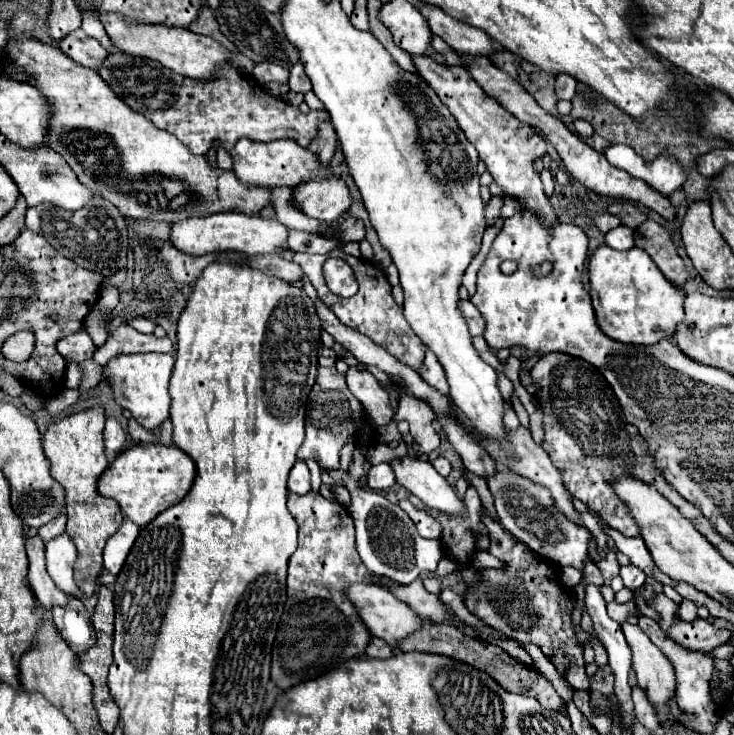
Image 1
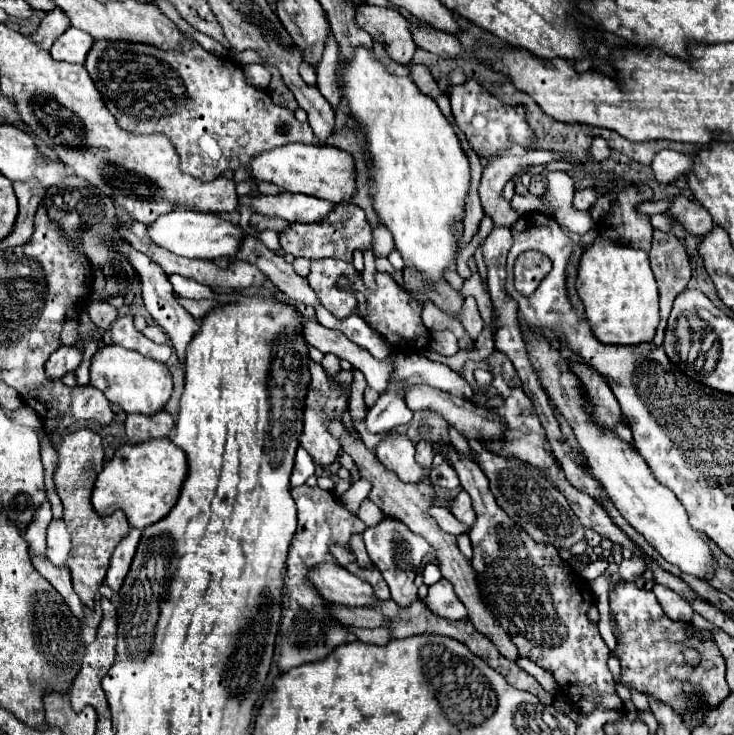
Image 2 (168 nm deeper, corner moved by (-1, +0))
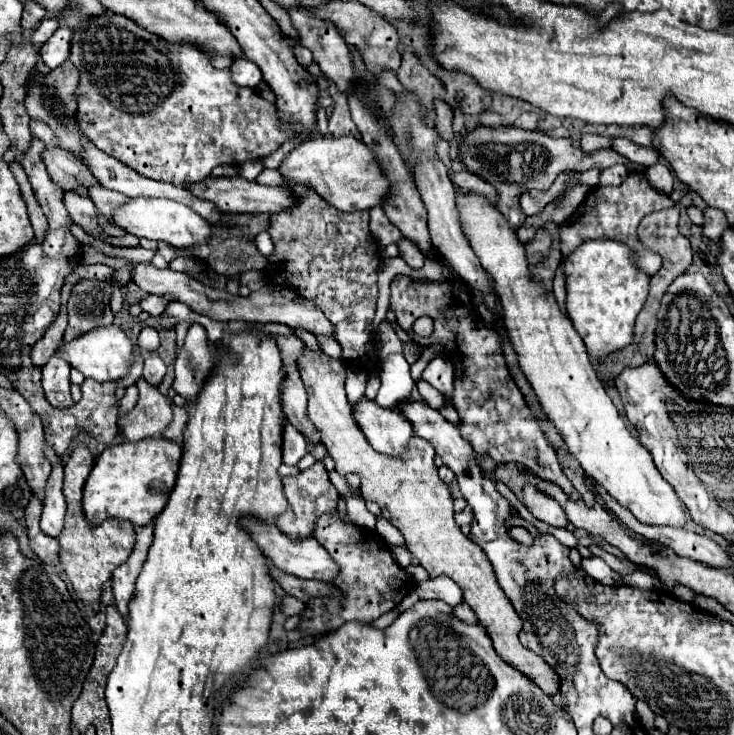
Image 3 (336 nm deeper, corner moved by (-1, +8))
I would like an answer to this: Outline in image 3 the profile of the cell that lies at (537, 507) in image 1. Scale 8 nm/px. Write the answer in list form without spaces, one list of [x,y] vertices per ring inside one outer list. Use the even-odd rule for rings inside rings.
[[[531,485],[525,487],[523,505],[527,507],[527,511],[529,511],[537,521],[543,521],[543,523],[547,523],[547,525],[565,527],[565,525],[569,523],[567,517],[565,517],[565,511],[561,509],[561,505],[557,505],[557,501],[553,501],[551,497],[547,497],[545,493],[537,491],[537,489],[531,487]]]

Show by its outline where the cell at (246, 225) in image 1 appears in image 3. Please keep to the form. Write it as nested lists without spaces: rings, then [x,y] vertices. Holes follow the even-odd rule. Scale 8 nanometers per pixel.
[[[133,197],[127,201],[127,205],[121,205],[121,209],[117,209],[117,213],[113,213],[113,225],[125,229],[127,233],[131,233],[139,239],[145,237],[145,239],[153,239],[153,241],[165,241],[179,249],[205,243],[211,235],[209,221],[205,221],[201,215],[197,215],[191,207],[171,201],[171,199]]]

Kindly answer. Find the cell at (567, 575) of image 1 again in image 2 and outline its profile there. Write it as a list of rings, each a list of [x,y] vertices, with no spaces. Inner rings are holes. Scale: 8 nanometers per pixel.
[[[595,561],[595,563],[589,563],[585,569],[581,569],[581,571],[577,571],[577,573],[579,573],[585,581],[591,583],[591,581],[595,581],[595,579],[607,569],[607,565],[609,565],[607,561]]]

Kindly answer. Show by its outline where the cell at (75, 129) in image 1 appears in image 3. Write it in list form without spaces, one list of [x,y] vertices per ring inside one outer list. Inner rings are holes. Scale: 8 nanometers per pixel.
[[[67,59],[63,65],[53,69],[49,75],[37,75],[35,83],[29,87],[31,93],[25,97],[25,107],[29,111],[29,117],[45,121],[59,137],[59,147],[73,151],[73,153],[77,153],[77,149],[81,149],[81,135],[83,135],[79,129],[79,123],[75,119],[77,99],[73,93],[75,93],[77,85],[79,85],[79,71]]]

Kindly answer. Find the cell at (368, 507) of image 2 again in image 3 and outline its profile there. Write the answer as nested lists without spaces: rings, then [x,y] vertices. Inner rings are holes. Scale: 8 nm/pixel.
[[[379,517],[377,519],[377,533],[393,547],[393,545],[401,545],[401,547],[407,548],[407,543],[401,535],[401,531],[397,527],[393,527],[385,517]]]

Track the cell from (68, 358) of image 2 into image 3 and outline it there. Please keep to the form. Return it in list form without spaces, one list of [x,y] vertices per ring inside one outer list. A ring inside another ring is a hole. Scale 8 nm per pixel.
[[[53,355],[49,363],[43,367],[43,391],[53,407],[65,409],[73,405],[71,389],[69,389],[71,387],[69,371],[71,367],[59,355]]]

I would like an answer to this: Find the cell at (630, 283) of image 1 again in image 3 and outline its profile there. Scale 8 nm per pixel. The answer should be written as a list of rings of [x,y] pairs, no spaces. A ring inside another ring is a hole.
[[[605,237],[585,241],[563,259],[567,315],[587,345],[593,359],[601,359],[619,349],[621,343],[633,341],[633,325],[647,301],[649,277],[633,265],[627,245]]]

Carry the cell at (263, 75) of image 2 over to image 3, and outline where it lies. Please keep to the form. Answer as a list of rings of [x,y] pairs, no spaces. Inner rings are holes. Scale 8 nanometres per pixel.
[[[235,59],[231,65],[231,77],[235,85],[251,87],[255,89],[261,83],[261,71],[253,61],[247,59]]]

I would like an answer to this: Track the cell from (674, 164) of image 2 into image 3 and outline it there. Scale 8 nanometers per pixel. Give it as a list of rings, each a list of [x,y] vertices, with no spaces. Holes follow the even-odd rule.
[[[657,163],[657,165],[647,167],[645,177],[647,177],[647,181],[649,181],[657,191],[661,191],[661,193],[665,193],[665,195],[671,195],[671,191],[673,191],[673,177],[671,177],[671,171],[669,171],[665,165]]]

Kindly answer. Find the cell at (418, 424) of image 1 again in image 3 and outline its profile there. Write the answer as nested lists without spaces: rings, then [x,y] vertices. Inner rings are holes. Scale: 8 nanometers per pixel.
[[[305,351],[297,359],[297,367],[309,395],[307,415],[321,433],[321,443],[333,457],[337,473],[355,473],[361,477],[363,499],[375,501],[381,507],[383,517],[403,533],[409,551],[421,561],[429,577],[451,577],[461,587],[463,601],[475,611],[479,623],[485,625],[499,657],[525,673],[537,687],[541,687],[545,695],[553,697],[559,691],[559,677],[541,657],[519,643],[517,635],[523,629],[523,621],[521,617],[517,617],[511,601],[497,585],[493,567],[483,549],[469,541],[469,537],[465,537],[455,523],[451,493],[447,485],[439,479],[433,465],[433,447],[421,437],[413,435],[409,441],[409,449],[405,449],[405,457],[377,453],[353,419],[351,405],[345,395],[345,365],[325,353]]]

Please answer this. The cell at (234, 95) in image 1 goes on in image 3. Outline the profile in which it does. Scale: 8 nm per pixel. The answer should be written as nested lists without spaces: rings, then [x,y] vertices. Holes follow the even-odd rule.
[[[113,11],[83,17],[73,25],[71,63],[79,71],[75,117],[83,135],[93,141],[97,149],[119,159],[143,177],[189,185],[207,179],[217,165],[265,159],[293,137],[287,129],[281,129],[277,107],[257,95],[255,89],[237,87],[231,81],[229,69],[219,71],[211,65],[209,55],[197,47],[169,43]]]

